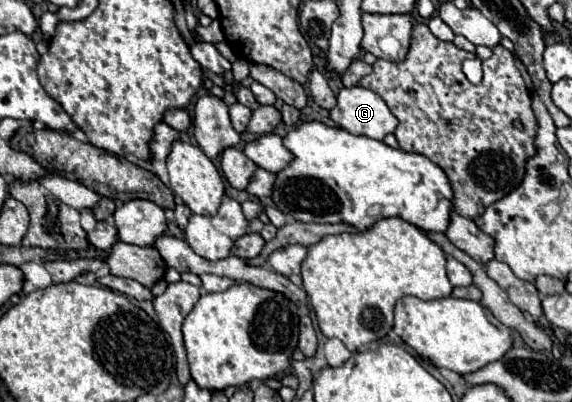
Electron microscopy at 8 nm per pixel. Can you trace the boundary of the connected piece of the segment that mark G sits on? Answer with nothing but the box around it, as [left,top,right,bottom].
[330,87,398,139]

